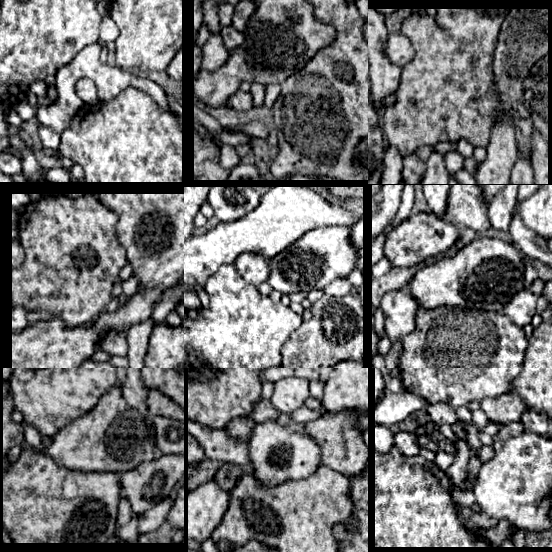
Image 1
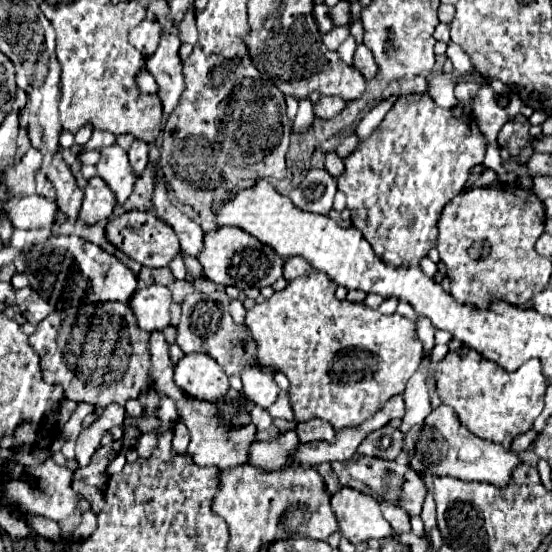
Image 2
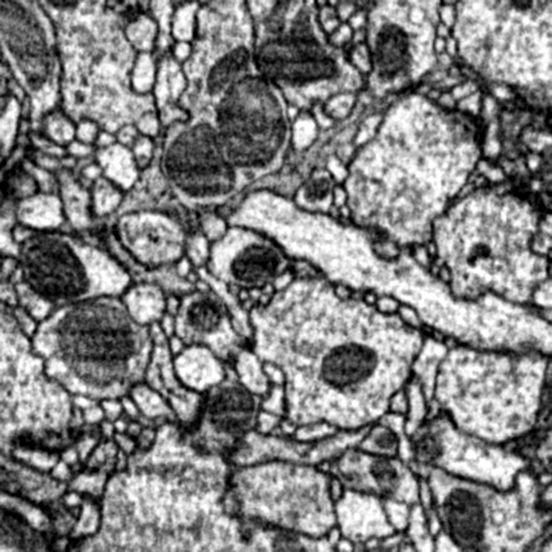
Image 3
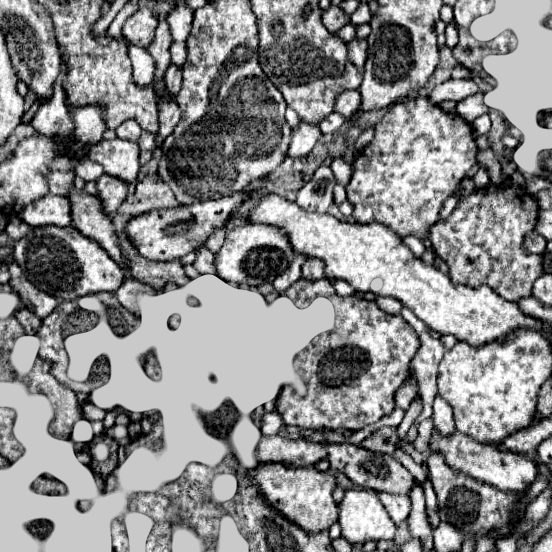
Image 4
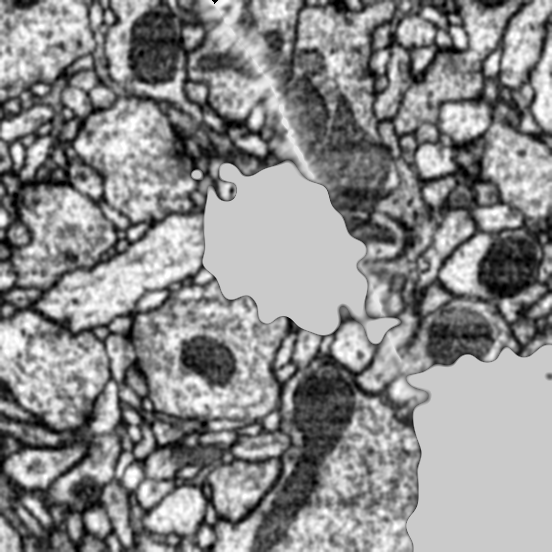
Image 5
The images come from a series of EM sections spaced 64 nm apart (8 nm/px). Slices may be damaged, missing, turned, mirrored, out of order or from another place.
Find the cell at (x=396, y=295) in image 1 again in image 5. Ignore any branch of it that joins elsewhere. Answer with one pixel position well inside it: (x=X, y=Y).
(x=434, y=297)

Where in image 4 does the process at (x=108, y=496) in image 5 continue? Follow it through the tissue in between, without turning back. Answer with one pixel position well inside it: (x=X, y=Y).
(x=413, y=551)

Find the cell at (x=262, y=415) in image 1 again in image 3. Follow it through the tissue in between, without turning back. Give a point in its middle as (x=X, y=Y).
(x=276, y=404)

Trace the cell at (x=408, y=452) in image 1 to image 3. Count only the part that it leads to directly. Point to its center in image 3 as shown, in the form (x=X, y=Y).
(x=145, y=442)

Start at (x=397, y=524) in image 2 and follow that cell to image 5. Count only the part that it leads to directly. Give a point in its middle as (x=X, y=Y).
(x=149, y=494)

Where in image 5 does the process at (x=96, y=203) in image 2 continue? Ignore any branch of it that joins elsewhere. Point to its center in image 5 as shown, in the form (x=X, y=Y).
(x=434, y=193)

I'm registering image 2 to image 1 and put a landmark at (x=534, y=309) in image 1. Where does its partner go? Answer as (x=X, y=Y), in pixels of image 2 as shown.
(x=20, y=309)

